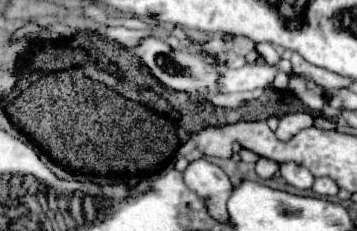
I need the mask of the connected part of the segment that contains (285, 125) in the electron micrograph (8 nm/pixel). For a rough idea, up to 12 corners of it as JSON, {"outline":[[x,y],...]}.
{"outline":[[310,113],[280,117],[278,139],[286,141],[310,125]]}

